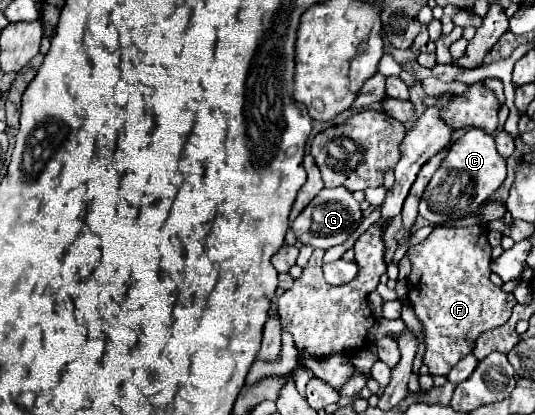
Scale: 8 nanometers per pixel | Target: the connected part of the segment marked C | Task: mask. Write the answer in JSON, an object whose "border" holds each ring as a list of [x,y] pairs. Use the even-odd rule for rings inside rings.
{"border":[[[468,130],[464,136],[460,136],[452,146],[450,146],[450,152],[448,156],[442,160],[440,168],[436,170],[436,174],[432,176],[430,184],[426,186],[424,190],[424,196],[420,200],[420,216],[426,218],[428,222],[432,224],[446,224],[446,222],[452,222],[452,220],[458,220],[458,218],[468,218],[472,216],[478,206],[490,198],[498,188],[500,184],[506,180],[506,158],[498,154],[496,150],[496,142],[494,142],[494,136],[492,134],[484,134],[484,130]]]}

